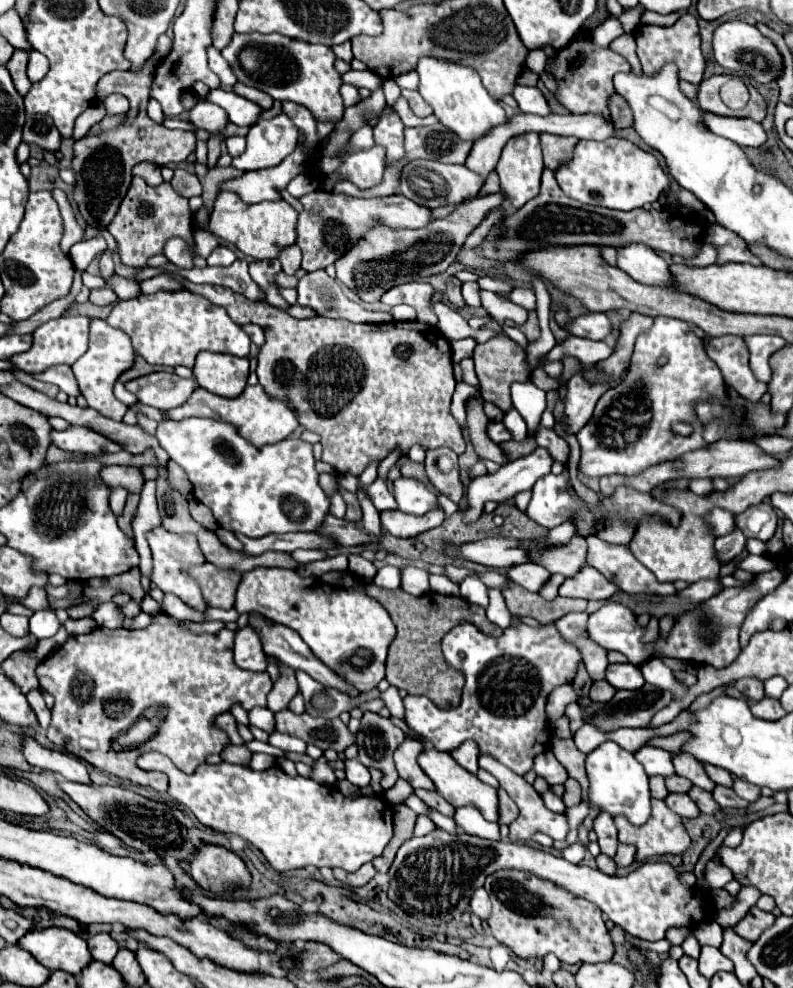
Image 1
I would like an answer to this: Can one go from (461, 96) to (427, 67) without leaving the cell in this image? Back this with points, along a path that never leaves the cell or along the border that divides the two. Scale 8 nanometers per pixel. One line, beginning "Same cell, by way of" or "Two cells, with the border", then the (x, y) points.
Same cell, by way of (448, 82)

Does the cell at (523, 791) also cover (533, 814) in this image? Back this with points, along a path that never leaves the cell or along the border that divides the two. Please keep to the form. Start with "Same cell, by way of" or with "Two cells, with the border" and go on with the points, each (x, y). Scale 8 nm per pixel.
Same cell, by way of (524, 803)

